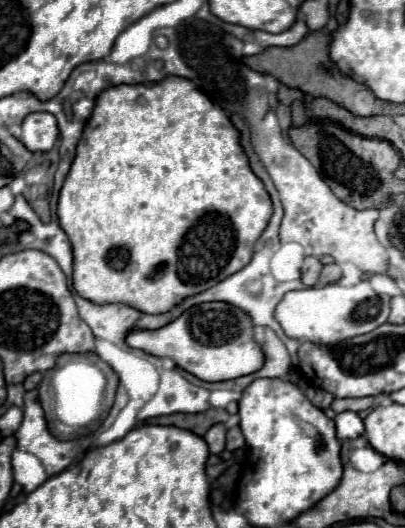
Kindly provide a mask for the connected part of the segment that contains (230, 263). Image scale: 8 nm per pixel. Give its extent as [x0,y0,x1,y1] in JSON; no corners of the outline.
[57,77,273,315]

